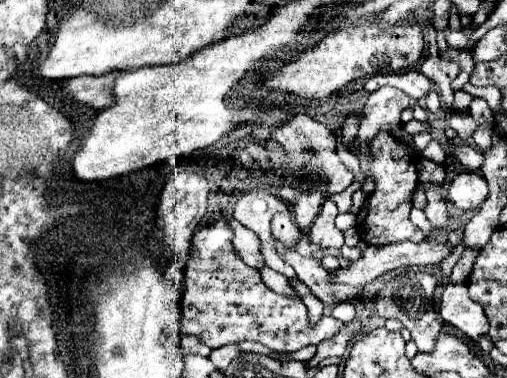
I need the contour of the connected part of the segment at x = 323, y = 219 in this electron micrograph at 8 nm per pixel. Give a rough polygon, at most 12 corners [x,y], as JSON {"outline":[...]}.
{"outline":[[332,200],[322,204],[310,230],[310,242],[340,250],[342,232],[334,226],[338,208]]}

